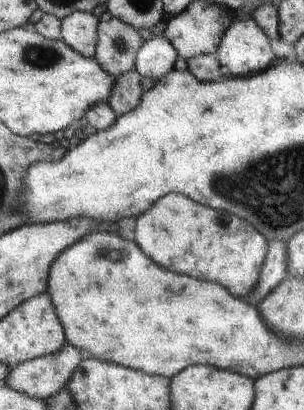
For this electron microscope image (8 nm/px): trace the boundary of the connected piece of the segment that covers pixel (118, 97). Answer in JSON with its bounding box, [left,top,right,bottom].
[108,69,145,116]

